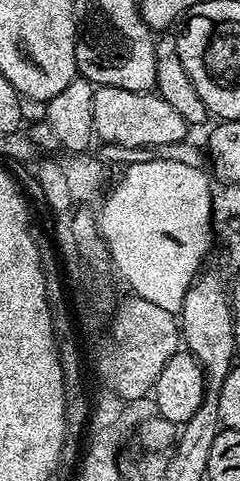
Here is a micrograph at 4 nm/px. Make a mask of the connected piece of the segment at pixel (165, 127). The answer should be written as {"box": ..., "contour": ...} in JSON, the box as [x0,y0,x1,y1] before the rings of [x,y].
{"box":[93,86,187,146],"contour":[[[97,86],[93,91],[95,108],[93,109],[93,133],[102,143],[119,144],[125,146],[141,146],[149,144],[175,144],[186,141],[187,124],[167,100],[163,100],[156,92],[131,92],[127,88],[114,86]]]}

